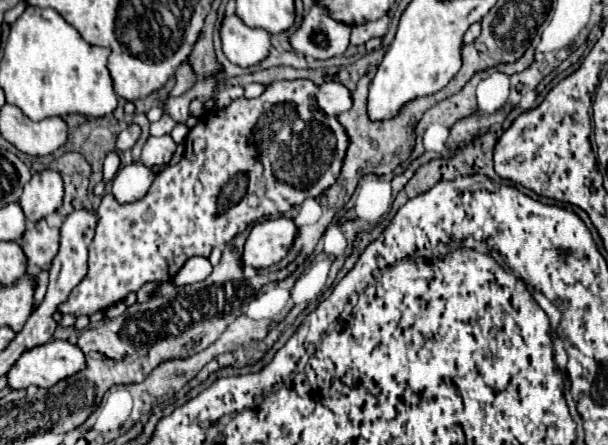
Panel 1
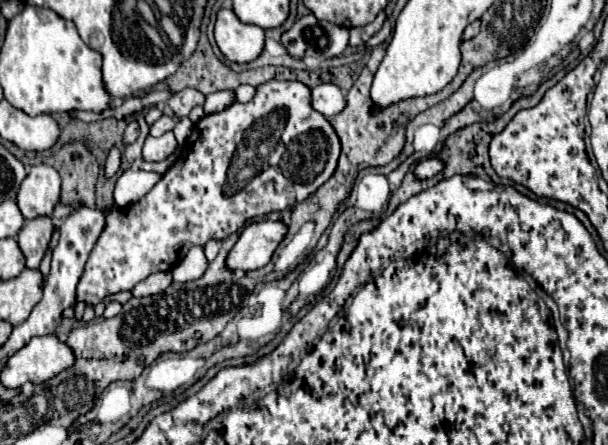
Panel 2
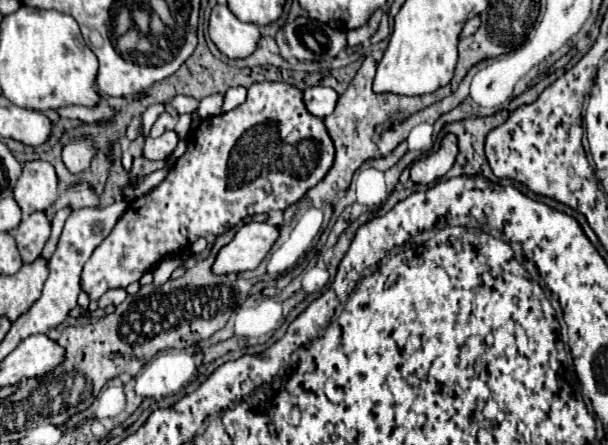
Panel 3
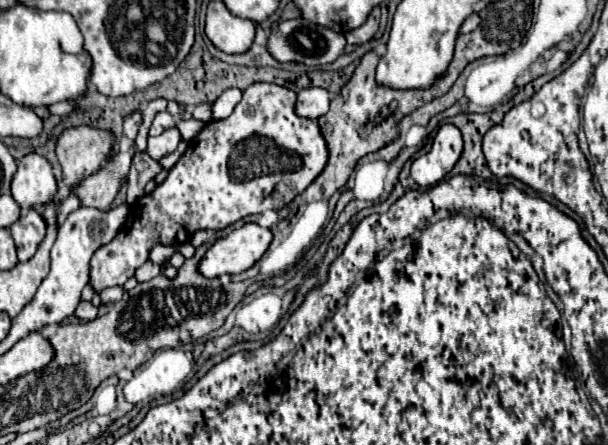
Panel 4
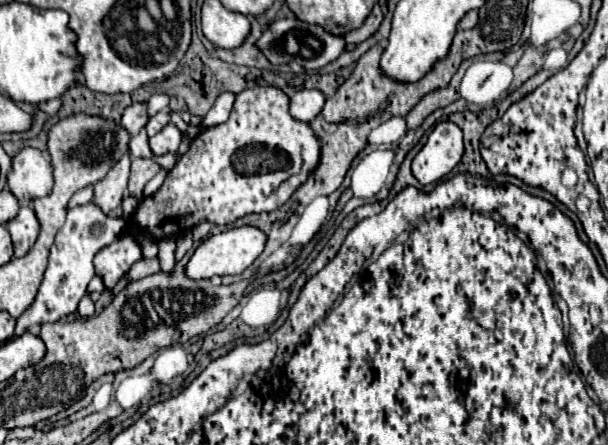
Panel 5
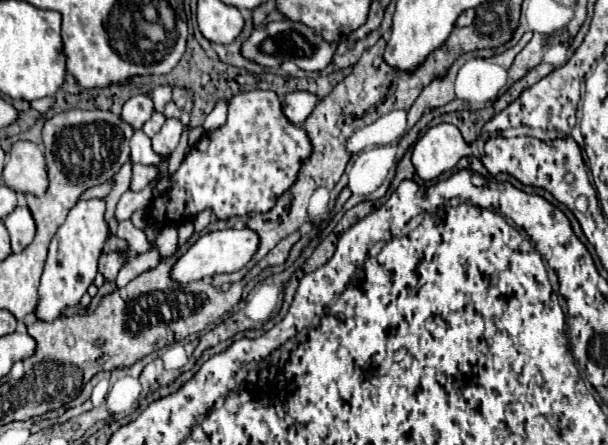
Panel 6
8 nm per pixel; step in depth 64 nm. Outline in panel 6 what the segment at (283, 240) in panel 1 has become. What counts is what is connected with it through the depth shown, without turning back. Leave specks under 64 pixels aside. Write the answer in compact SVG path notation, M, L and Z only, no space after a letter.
M226 228L226 230L206 232L196 242L192 242L182 256L176 258L176 262L172 264L172 270L170 270L170 280L188 284L194 280L210 278L214 274L236 272L252 258L256 248L258 248L258 236L256 236L256 232L252 232L248 228Z

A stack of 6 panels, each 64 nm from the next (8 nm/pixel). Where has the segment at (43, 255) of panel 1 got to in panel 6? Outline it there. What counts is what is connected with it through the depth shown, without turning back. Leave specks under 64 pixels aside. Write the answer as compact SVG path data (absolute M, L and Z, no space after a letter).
M18 198L18 206L14 212L10 212L4 218L4 224L10 232L10 240L12 240L12 252L22 252L34 238L36 226L34 226L34 218L24 202L24 198Z

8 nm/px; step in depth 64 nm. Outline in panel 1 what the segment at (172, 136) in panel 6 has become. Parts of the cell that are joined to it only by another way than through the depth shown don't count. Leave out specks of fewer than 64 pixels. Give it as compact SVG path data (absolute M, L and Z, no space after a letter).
M150 136L142 148L142 164L144 166L154 166L154 164L166 164L172 154L176 150L176 142L172 140L172 136L160 136L160 138L154 138Z

